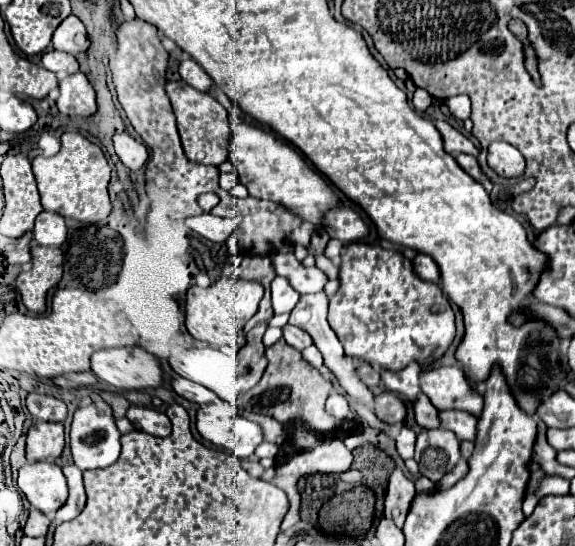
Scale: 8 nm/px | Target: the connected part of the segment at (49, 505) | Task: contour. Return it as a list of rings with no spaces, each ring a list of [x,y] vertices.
[[[51,461],[27,463],[19,469],[17,485],[27,501],[45,515],[55,513],[67,501],[67,481],[59,465]]]

